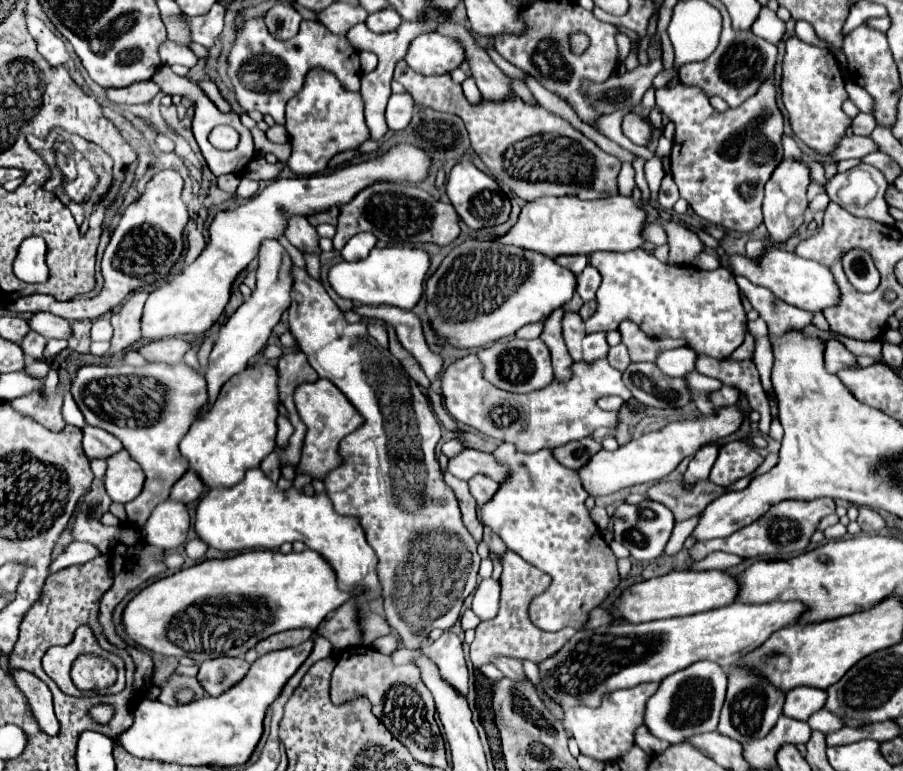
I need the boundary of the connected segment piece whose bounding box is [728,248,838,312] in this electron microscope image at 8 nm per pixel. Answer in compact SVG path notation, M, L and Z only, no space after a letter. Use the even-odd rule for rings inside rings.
M766 248L762 256L758 258L748 258L742 254L732 254L728 258L728 270L734 276L746 276L752 284L760 284L768 288L776 298L802 308L802 310L824 310L828 306L834 306L838 302L838 288L828 272L826 266L814 262L814 260L804 260L792 252L778 250L778 248Z

